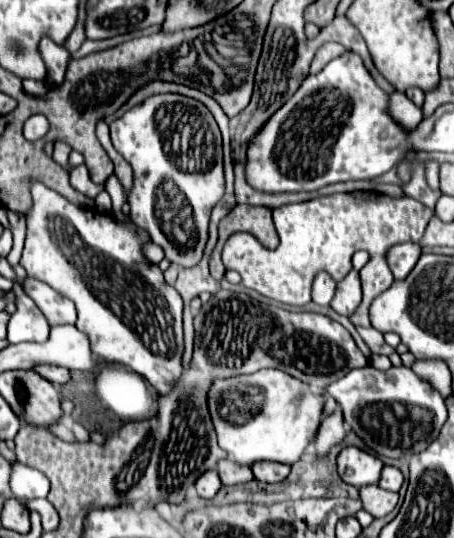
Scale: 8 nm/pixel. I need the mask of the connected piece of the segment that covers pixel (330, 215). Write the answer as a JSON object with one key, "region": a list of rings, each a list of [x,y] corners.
{"region":[[[346,194],[318,196],[308,202],[286,204],[274,210],[274,224],[280,236],[276,250],[264,248],[248,232],[238,232],[226,240],[222,262],[226,270],[236,270],[242,276],[242,284],[246,288],[290,306],[304,306],[310,302],[312,278],[320,266],[332,270],[336,266],[336,258],[352,258],[356,250],[366,250],[370,252],[370,262],[362,268],[362,302],[350,316],[350,322],[354,326],[370,328],[370,302],[394,282],[394,276],[384,262],[386,250],[394,244],[418,242],[428,226],[428,220],[430,210],[410,196],[382,196],[376,200],[354,200]]]}

